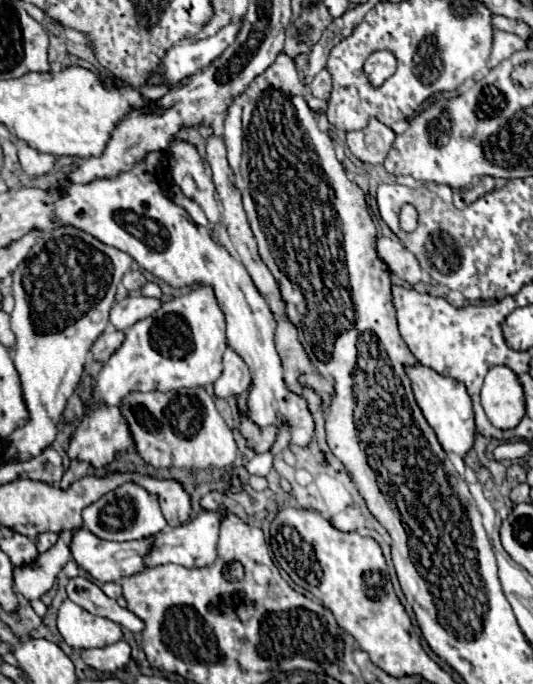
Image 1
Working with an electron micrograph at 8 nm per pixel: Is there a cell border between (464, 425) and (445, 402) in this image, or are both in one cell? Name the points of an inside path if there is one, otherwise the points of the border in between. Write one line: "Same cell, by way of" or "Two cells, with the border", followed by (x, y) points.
Same cell, by way of (463, 426)

